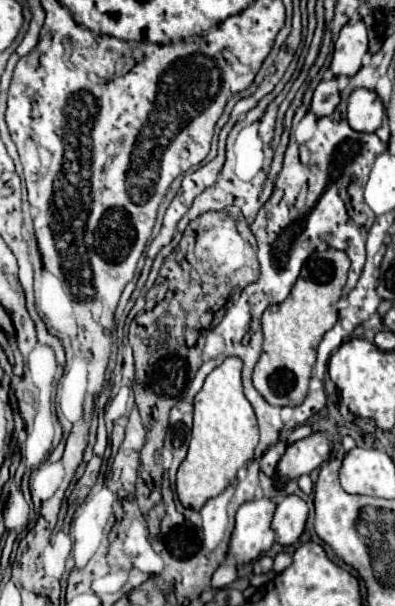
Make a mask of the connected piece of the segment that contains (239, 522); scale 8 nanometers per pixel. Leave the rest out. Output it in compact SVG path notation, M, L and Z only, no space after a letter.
M271 499L247 501L239 507L227 551L231 557L235 557L239 565L257 561L261 553L273 545L275 541L275 533L271 531L273 513L275 503Z

